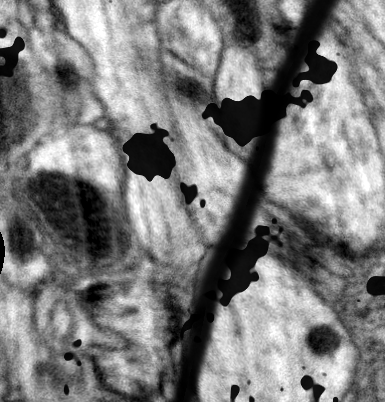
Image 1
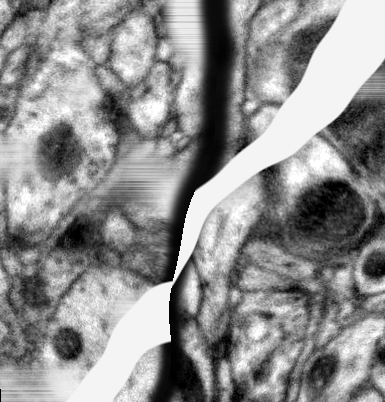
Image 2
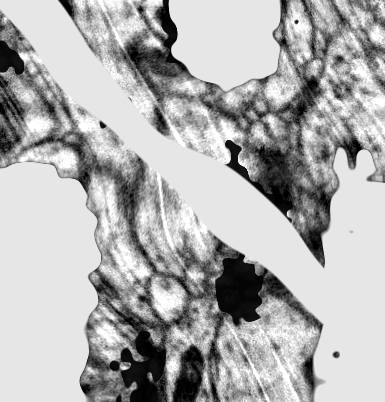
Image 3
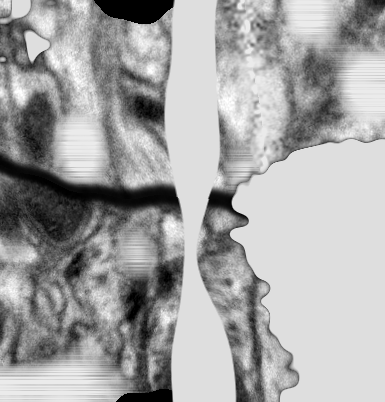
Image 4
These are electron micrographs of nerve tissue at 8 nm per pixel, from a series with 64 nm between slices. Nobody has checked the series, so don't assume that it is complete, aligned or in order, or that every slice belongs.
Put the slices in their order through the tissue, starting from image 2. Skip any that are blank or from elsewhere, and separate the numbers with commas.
2, 3, 1, 4

